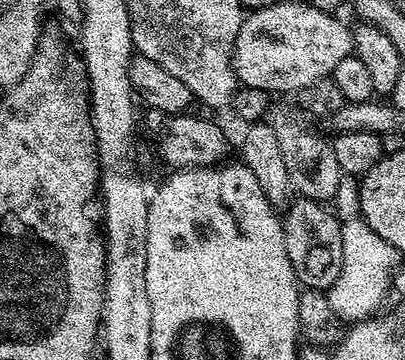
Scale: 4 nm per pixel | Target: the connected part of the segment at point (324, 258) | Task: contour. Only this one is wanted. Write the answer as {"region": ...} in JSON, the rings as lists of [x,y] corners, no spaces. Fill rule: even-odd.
{"region":[[[295,197],[282,218],[282,231],[284,248],[288,248],[288,260],[299,283],[319,292],[329,290],[336,276],[340,276],[342,267],[342,222],[335,211],[321,201]]]}

